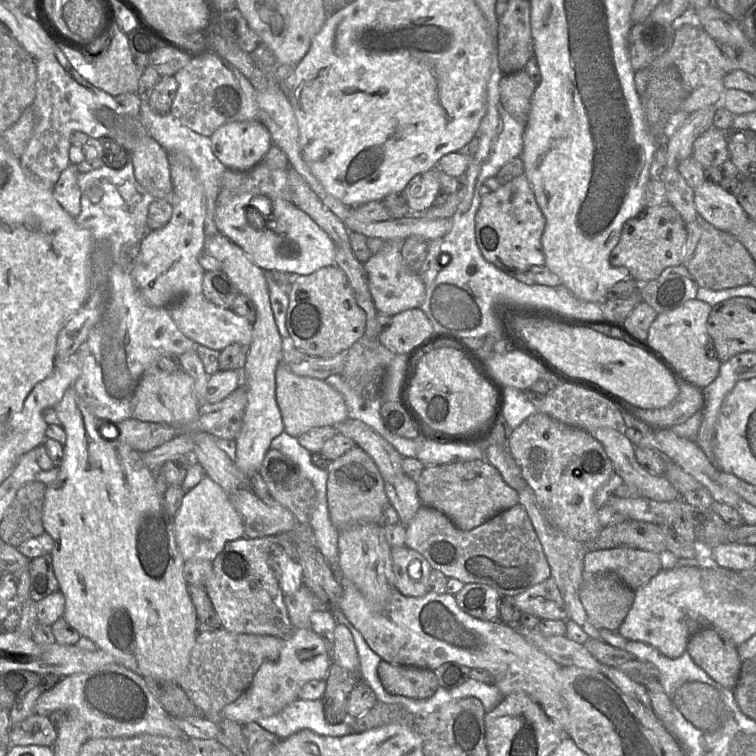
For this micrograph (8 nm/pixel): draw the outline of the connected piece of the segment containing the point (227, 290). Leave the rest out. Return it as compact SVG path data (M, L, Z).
M221 270L205 271L202 281L203 294L217 306L231 309L240 293L230 278Z

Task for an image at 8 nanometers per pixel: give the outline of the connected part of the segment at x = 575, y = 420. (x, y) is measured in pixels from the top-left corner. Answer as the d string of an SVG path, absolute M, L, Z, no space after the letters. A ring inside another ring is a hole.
M561 383L552 392L546 394L543 406L538 410L565 425L587 431L609 427L624 432L627 428L621 410L614 403L593 391L570 384Z

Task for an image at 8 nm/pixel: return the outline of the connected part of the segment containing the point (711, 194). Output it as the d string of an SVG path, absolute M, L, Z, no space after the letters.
M705 181L694 190L694 204L700 218L724 232L742 227L750 219L733 194L719 184Z

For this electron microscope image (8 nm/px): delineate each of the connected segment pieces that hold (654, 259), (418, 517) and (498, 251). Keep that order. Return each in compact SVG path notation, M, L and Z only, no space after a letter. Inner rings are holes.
M671 204L645 207L638 216L623 225L619 242L609 255L609 262L615 267L626 267L639 284L646 283L659 277L667 267L683 263L686 233L686 224Z
M518 503L470 530L462 531L442 512L422 506L406 526L405 546L417 551L433 570L464 584L479 583L494 588L501 597L514 597L551 577L551 570L541 542L526 510Z
M524 173L482 196L475 215L475 237L481 254L509 275L545 265L541 245L544 227L545 217Z

